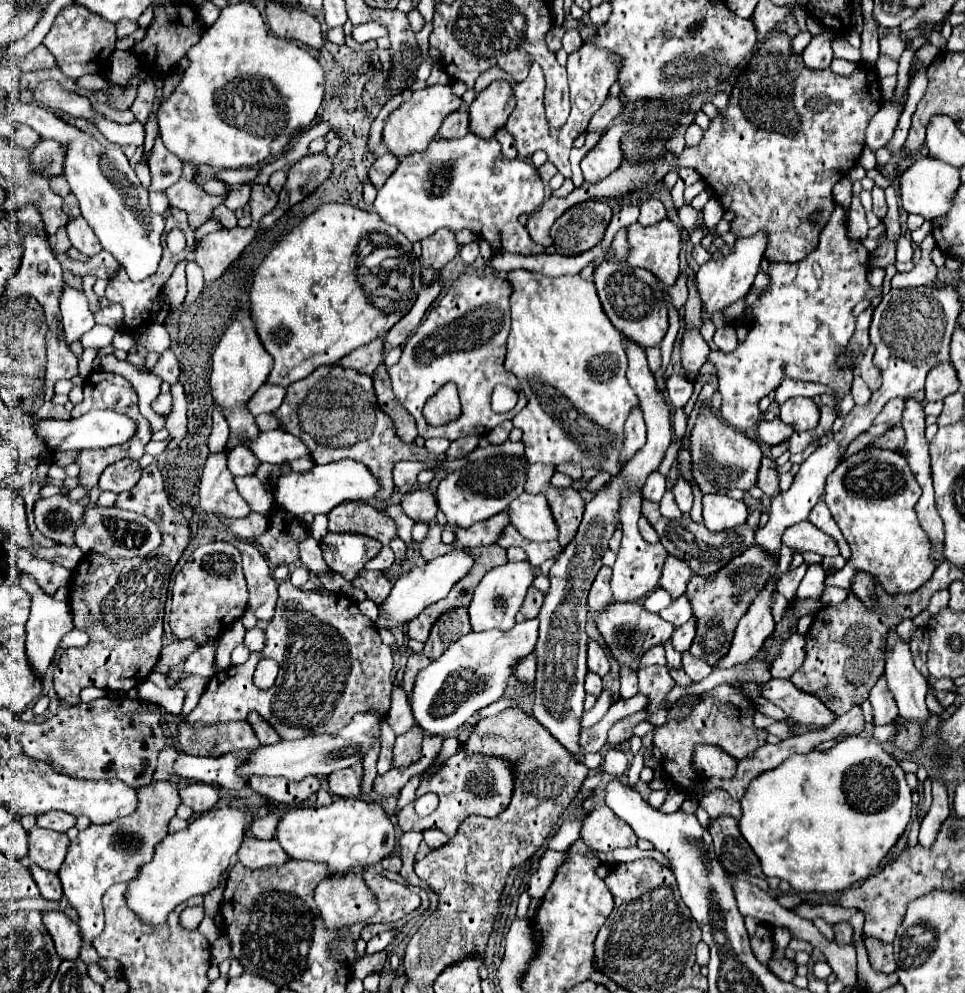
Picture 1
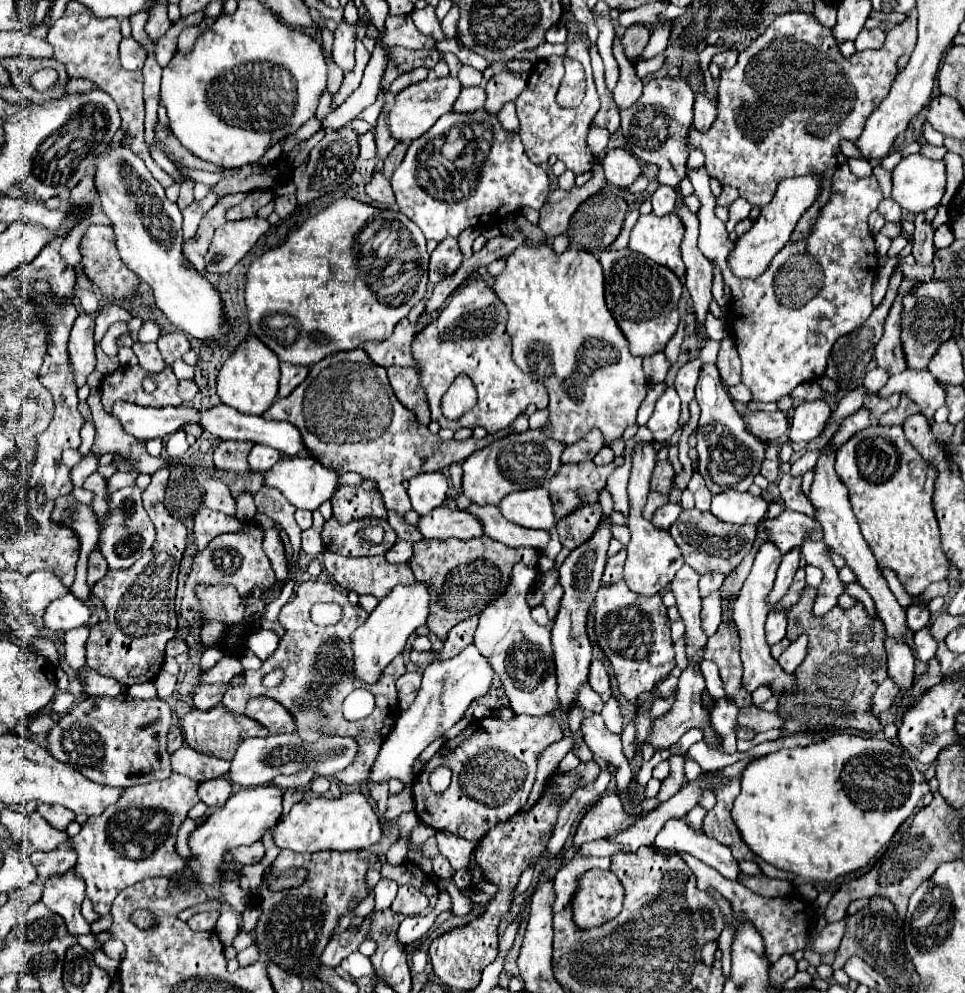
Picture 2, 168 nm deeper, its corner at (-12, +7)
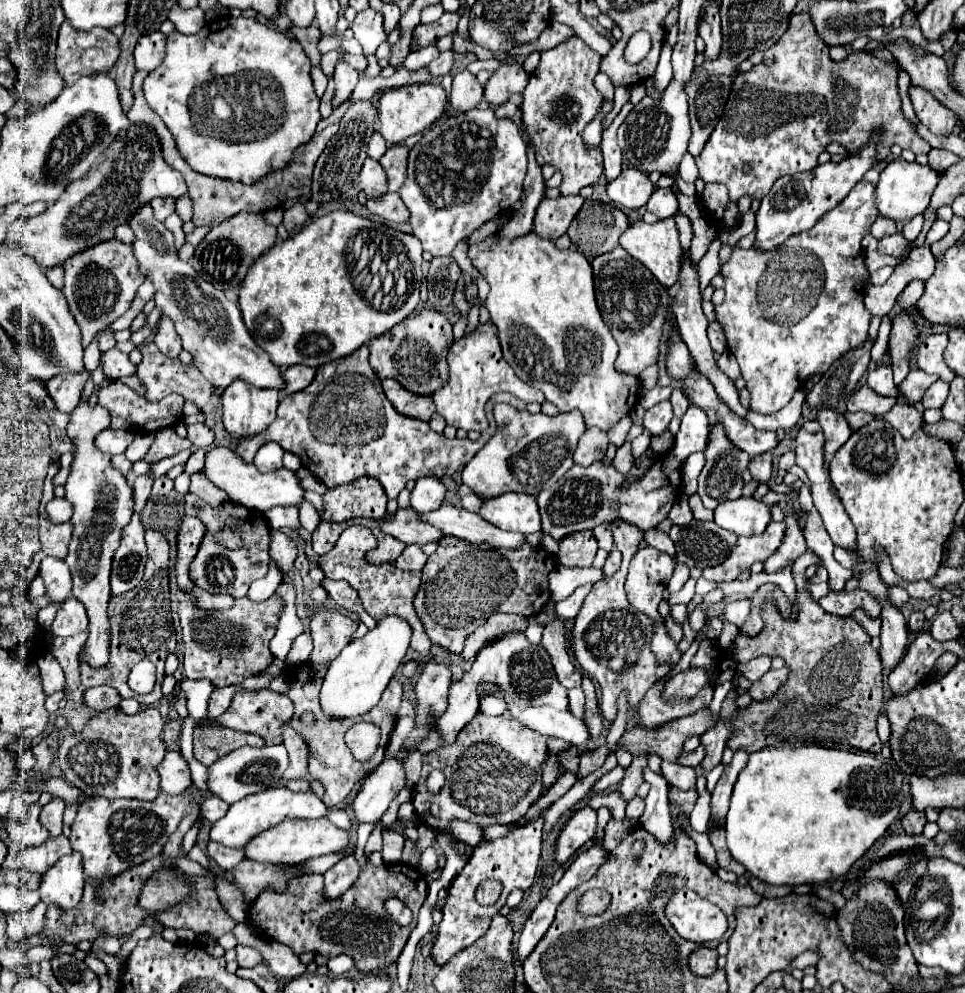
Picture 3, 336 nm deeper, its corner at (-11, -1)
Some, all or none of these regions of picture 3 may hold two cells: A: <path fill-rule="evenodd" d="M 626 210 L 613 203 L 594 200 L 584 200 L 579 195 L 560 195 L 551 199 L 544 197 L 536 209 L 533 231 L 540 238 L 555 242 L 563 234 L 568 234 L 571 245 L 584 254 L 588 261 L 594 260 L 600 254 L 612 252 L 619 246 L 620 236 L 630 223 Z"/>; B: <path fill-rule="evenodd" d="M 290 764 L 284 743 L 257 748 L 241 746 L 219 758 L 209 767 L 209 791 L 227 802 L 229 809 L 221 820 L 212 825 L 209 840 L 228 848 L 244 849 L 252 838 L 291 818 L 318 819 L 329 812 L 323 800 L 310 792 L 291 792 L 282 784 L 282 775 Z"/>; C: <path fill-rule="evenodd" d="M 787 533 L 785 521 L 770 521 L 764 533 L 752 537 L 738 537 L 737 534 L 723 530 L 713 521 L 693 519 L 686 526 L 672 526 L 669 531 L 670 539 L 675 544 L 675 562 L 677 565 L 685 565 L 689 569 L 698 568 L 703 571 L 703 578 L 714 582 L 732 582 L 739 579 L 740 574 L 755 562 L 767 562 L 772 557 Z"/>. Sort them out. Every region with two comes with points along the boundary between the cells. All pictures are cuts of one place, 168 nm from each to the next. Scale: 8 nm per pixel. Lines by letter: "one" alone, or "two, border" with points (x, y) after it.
A: two, border (585, 200), (571, 220), (566, 230), (567, 232)
B: two, border (281, 784), (256, 793), (249, 793), (229, 805)
C: two, border (739, 537), (730, 555), (725, 560), (718, 565), (706, 567), (703, 571)

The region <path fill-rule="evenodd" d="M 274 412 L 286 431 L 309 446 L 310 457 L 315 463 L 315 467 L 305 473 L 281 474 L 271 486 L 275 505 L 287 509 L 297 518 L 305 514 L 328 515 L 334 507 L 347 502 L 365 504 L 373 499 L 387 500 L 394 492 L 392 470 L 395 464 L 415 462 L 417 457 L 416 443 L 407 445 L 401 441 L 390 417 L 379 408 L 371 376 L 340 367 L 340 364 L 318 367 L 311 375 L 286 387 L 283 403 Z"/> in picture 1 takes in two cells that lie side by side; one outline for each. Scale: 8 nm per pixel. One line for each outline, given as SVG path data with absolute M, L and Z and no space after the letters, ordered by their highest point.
M340 364L318 367L311 375L286 387L283 403L274 412L286 431L309 446L315 464L354 459L368 466L369 472L380 481L378 500L387 500L394 492L392 470L395 464L415 462L417 457L416 443L407 445L401 441L390 417L379 408L371 376L340 367Z
M340 459L333 463L315 464L311 471L305 473L281 474L272 483L271 490L276 506L285 508L297 518L301 518L305 514L328 515L334 507L347 502L365 504L365 501L373 501L377 499L381 485L378 477L369 472L368 466L354 459Z

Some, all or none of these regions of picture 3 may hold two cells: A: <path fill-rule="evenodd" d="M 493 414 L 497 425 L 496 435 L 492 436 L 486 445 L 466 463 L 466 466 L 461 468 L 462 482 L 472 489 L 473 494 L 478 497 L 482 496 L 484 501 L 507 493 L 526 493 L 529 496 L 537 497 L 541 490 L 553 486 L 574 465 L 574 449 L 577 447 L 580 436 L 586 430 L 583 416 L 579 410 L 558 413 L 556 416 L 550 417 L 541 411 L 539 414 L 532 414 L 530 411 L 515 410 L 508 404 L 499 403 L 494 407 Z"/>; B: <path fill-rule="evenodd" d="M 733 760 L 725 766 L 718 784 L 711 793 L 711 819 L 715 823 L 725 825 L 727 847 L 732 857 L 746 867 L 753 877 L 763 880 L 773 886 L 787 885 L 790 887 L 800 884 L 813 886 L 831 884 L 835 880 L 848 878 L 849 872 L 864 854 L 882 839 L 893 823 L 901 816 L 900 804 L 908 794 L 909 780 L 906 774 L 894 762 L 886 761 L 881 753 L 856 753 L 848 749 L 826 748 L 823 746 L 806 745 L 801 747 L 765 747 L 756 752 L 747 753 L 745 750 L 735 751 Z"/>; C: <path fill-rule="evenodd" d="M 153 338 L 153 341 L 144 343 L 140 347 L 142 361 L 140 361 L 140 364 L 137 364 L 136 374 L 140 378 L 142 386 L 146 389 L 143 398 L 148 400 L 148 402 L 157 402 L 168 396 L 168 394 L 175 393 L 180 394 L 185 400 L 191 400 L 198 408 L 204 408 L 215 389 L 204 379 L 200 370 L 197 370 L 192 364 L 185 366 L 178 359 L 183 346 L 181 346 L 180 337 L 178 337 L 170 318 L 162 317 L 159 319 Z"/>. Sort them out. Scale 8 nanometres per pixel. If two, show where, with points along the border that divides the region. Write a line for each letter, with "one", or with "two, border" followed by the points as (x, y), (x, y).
A: one
B: two, border (749, 753), (747, 762), (733, 783), (724, 823)
C: two, border (154, 341), (155, 345), (165, 355), (177, 359)

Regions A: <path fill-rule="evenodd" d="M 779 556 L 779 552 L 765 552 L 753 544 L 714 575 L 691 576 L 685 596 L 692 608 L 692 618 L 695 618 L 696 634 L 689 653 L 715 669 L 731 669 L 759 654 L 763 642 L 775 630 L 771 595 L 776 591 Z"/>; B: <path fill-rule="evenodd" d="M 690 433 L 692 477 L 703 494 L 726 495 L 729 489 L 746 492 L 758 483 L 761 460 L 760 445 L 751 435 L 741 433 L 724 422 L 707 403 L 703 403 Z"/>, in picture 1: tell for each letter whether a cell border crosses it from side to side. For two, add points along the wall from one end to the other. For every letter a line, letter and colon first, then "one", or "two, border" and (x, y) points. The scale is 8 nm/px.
A: two, border (777, 575), (775, 574), (754, 597), (738, 620), (727, 651), (713, 666)
B: one

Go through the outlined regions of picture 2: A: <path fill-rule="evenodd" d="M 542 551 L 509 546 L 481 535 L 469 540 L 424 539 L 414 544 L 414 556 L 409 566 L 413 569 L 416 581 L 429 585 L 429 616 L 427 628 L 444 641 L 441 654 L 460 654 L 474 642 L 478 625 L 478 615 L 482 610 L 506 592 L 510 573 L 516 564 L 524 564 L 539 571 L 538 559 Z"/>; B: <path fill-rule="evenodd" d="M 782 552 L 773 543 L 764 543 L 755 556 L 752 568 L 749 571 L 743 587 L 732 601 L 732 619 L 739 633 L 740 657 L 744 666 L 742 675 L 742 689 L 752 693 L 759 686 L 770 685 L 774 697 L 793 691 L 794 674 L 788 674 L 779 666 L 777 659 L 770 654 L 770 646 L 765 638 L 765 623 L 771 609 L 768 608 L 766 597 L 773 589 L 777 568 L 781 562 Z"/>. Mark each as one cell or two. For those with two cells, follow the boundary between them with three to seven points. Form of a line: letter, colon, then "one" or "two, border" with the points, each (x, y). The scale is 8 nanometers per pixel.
A: two, border (476, 616), (473, 614), (459, 621), (448, 632), (444, 641)
B: one

